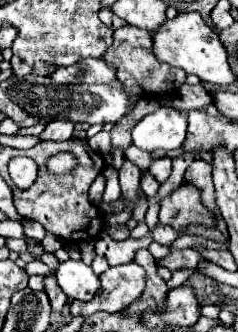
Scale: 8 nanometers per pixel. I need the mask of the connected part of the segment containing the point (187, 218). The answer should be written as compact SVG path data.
M184 183L160 201L160 223L172 225L178 233L184 233L184 227L190 223L204 223L214 227L216 219L200 203L198 189Z

